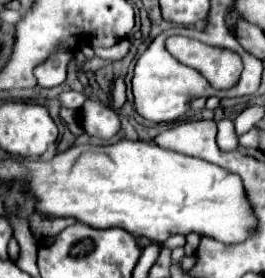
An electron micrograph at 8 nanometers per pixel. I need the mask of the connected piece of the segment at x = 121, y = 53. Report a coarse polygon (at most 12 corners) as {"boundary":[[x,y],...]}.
{"boundary":[[120,40],[110,48],[94,48],[104,60],[120,60],[128,52],[128,40]]}

